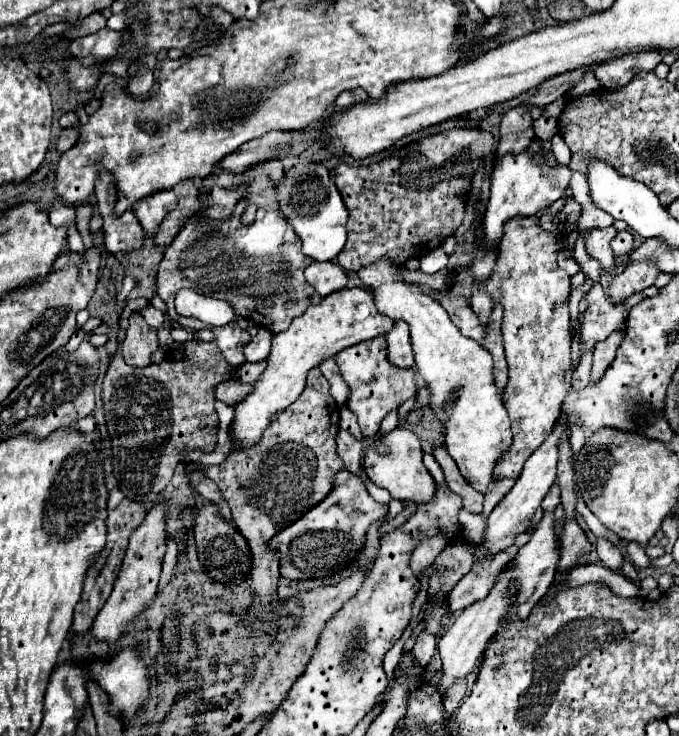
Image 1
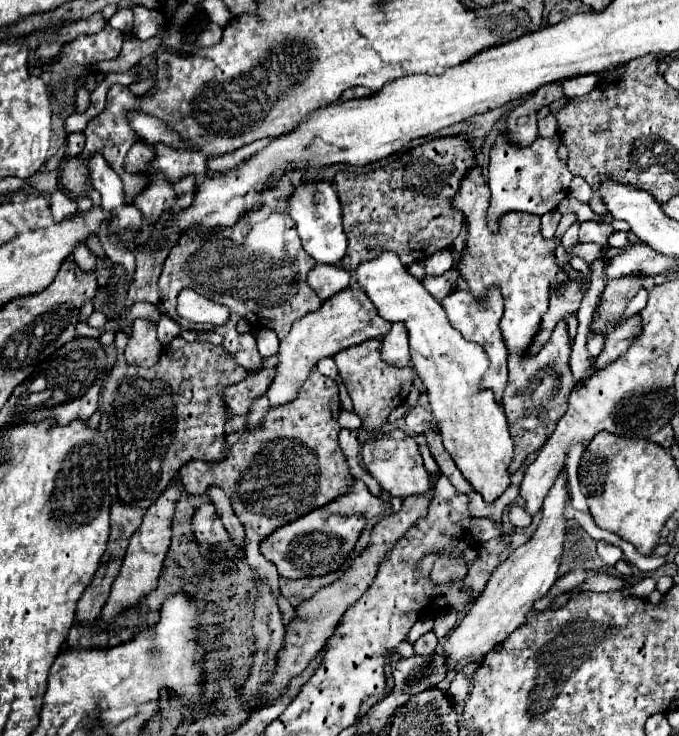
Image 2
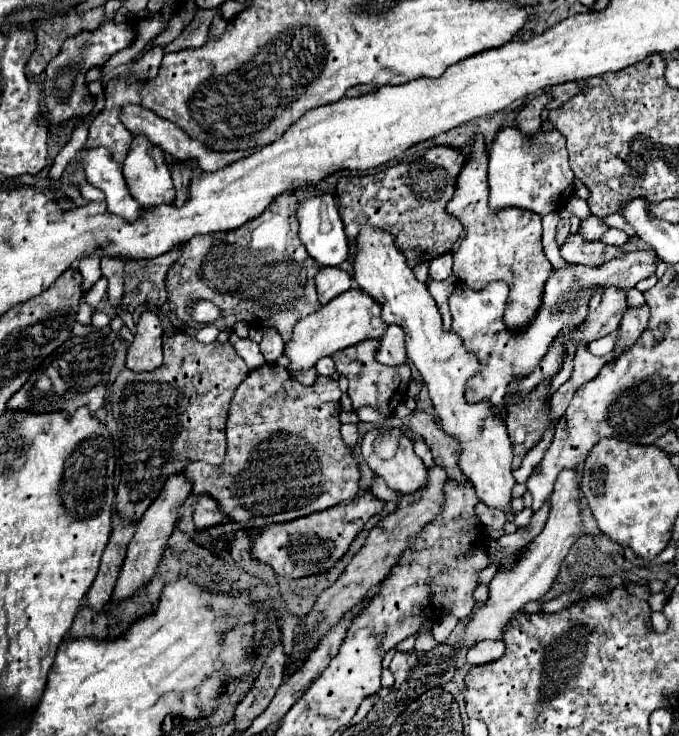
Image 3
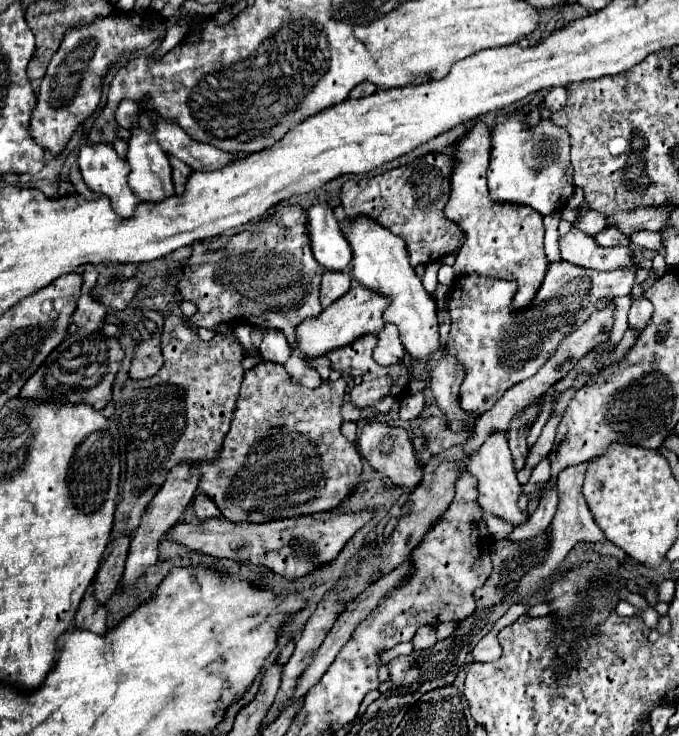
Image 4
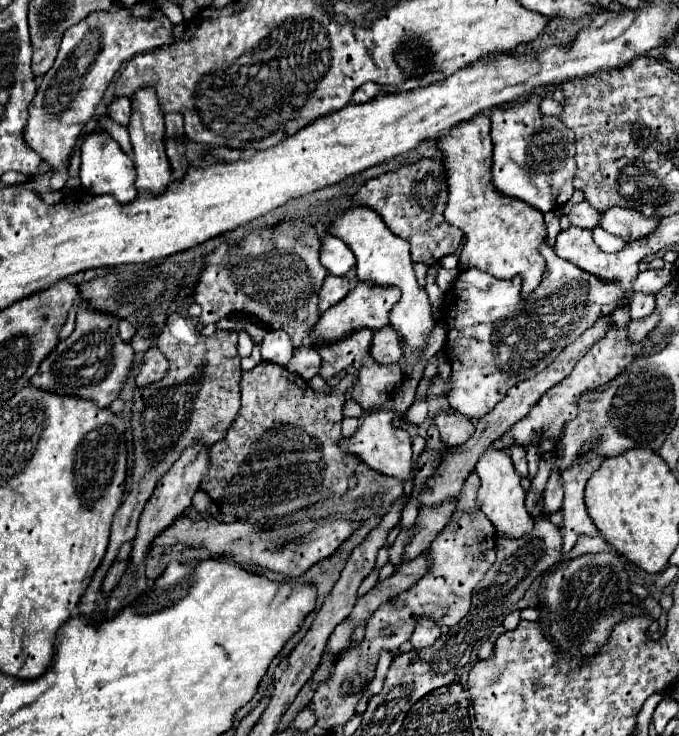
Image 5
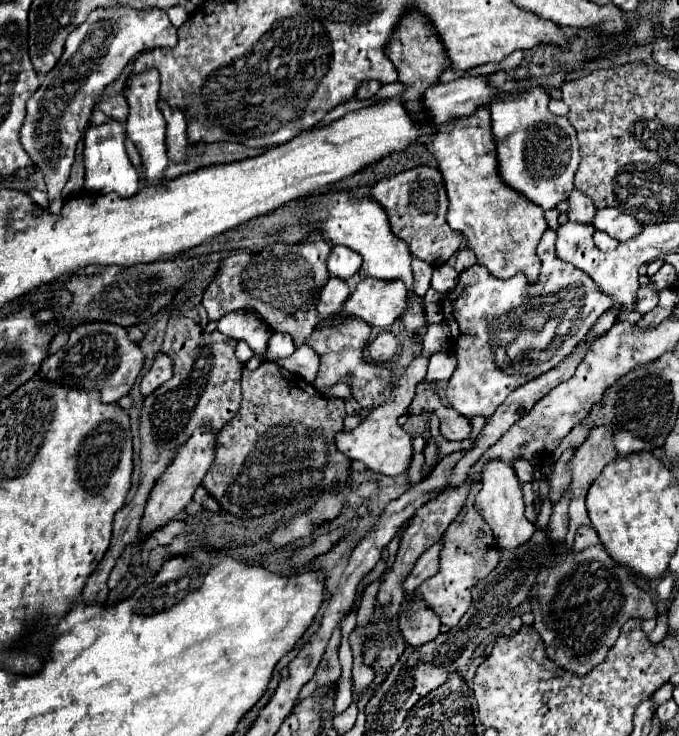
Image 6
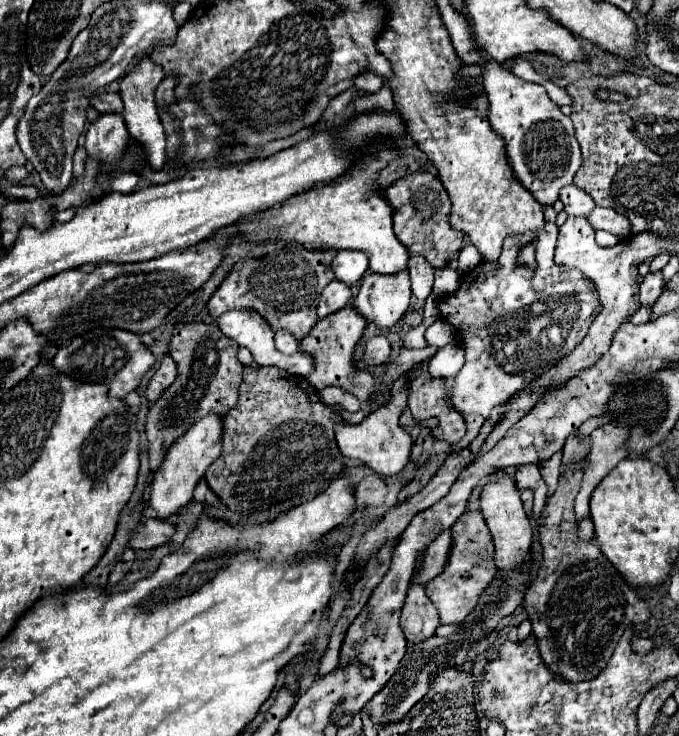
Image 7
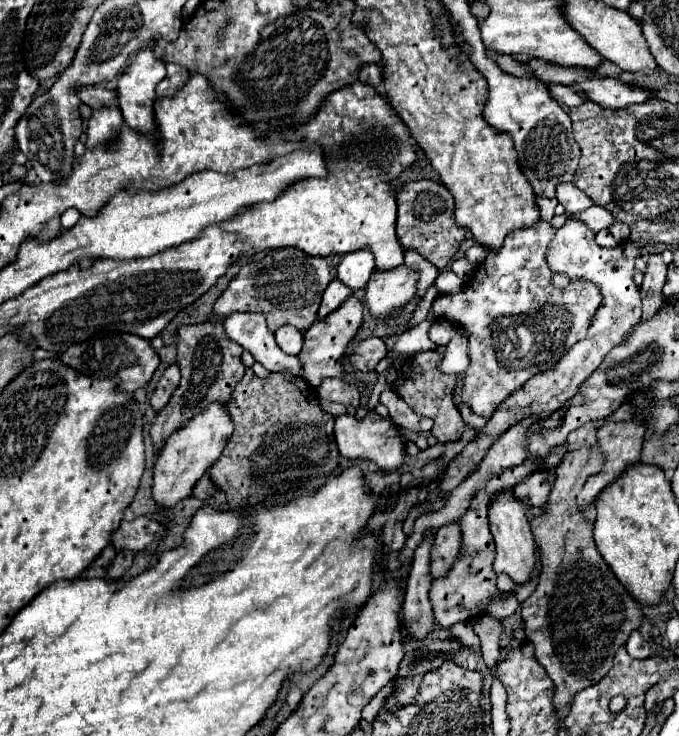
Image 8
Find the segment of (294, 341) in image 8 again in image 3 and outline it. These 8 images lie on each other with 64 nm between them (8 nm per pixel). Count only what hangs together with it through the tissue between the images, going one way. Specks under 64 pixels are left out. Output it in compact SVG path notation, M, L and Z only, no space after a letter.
M274 328L264 330L260 350L262 350L266 362L274 362L276 358L280 358L284 354L284 340L280 338L278 330L274 330Z

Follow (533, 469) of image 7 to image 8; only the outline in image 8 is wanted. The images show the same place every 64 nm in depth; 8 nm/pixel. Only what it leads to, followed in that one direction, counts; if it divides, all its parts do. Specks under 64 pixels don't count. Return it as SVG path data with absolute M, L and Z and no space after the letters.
M532 472L528 478L524 478L520 484L514 486L514 496L516 498L530 498L530 504L534 508L542 508L546 504L546 498L550 494L550 484L546 482L544 472Z

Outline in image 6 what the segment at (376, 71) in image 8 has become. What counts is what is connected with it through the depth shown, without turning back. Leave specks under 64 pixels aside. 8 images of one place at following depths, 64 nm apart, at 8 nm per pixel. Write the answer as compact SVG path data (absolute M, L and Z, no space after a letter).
M368 80L368 82L360 84L360 88L358 88L358 92L356 92L356 98L358 98L358 100L372 100L372 98L376 96L376 92L378 92L380 86L382 86L382 84L376 82L376 80Z

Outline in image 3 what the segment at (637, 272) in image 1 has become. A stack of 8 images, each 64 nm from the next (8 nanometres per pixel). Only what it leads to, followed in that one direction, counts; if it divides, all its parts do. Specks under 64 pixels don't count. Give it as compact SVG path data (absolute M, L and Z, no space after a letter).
M604 288L600 306L594 312L590 312L586 322L576 330L574 342L588 344L596 338L602 338L602 336L608 336L610 332L614 332L624 316L624 312L628 310L626 298L628 298L626 288Z

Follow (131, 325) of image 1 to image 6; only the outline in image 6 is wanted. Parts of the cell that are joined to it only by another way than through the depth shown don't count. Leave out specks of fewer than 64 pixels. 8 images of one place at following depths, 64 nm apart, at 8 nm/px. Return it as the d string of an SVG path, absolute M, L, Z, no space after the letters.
M158 352L156 356L154 356L154 362L152 362L152 366L150 366L150 370L142 376L142 380L140 380L140 392L146 396L148 392L154 392L160 384L164 384L168 378L172 376L172 360L166 356L166 354L162 354L162 352Z

